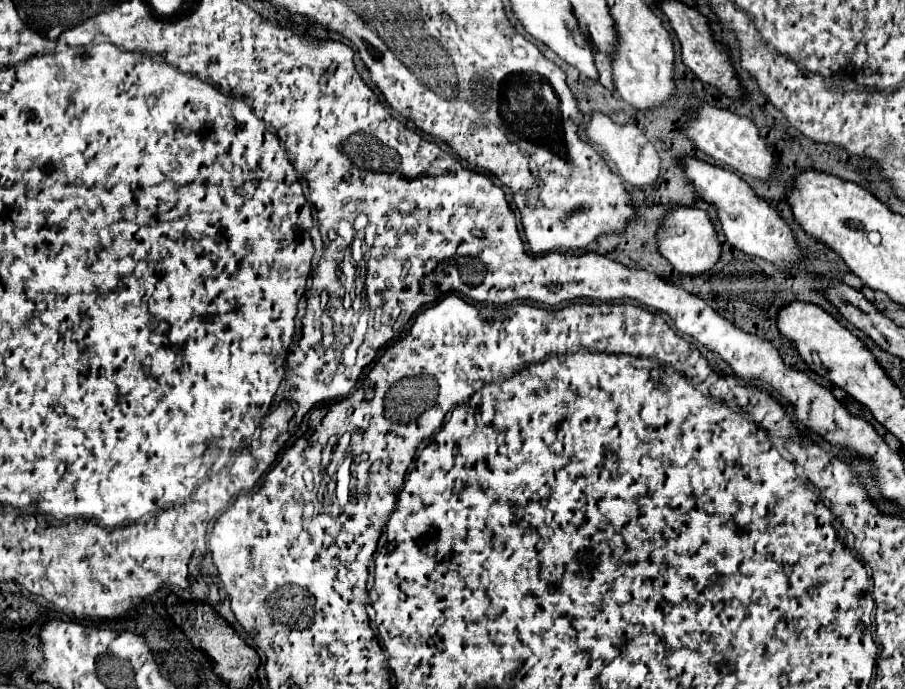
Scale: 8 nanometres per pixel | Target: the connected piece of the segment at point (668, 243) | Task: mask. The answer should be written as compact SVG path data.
M670 207L662 227L658 229L658 247L672 267L684 275L708 273L722 255L722 245L708 213L692 207Z

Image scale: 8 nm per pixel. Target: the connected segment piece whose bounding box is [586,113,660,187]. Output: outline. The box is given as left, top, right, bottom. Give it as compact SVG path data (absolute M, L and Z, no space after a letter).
M594 113L586 125L586 133L588 133L588 139L592 145L602 147L610 155L618 174L626 183L630 183L634 187L644 187L658 177L660 157L656 153L654 145L644 137L644 133L636 125L619 125L614 123L608 115Z

